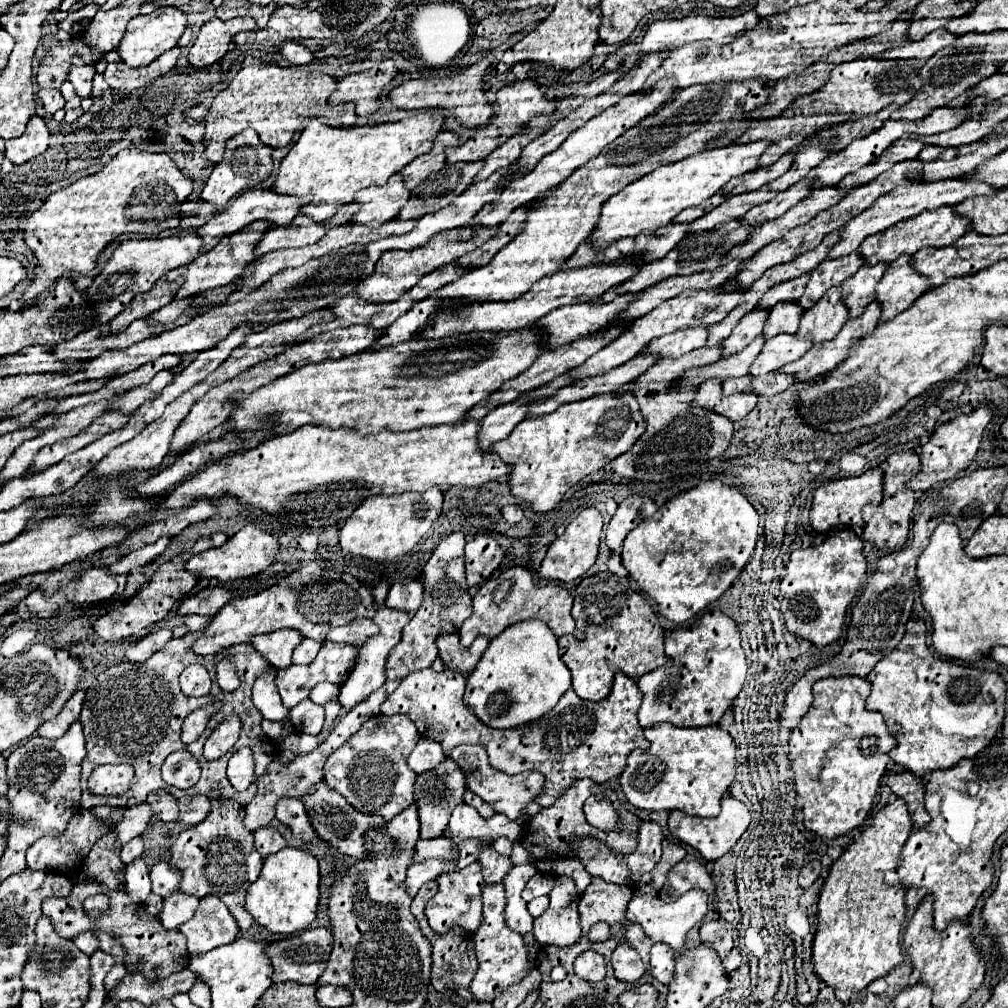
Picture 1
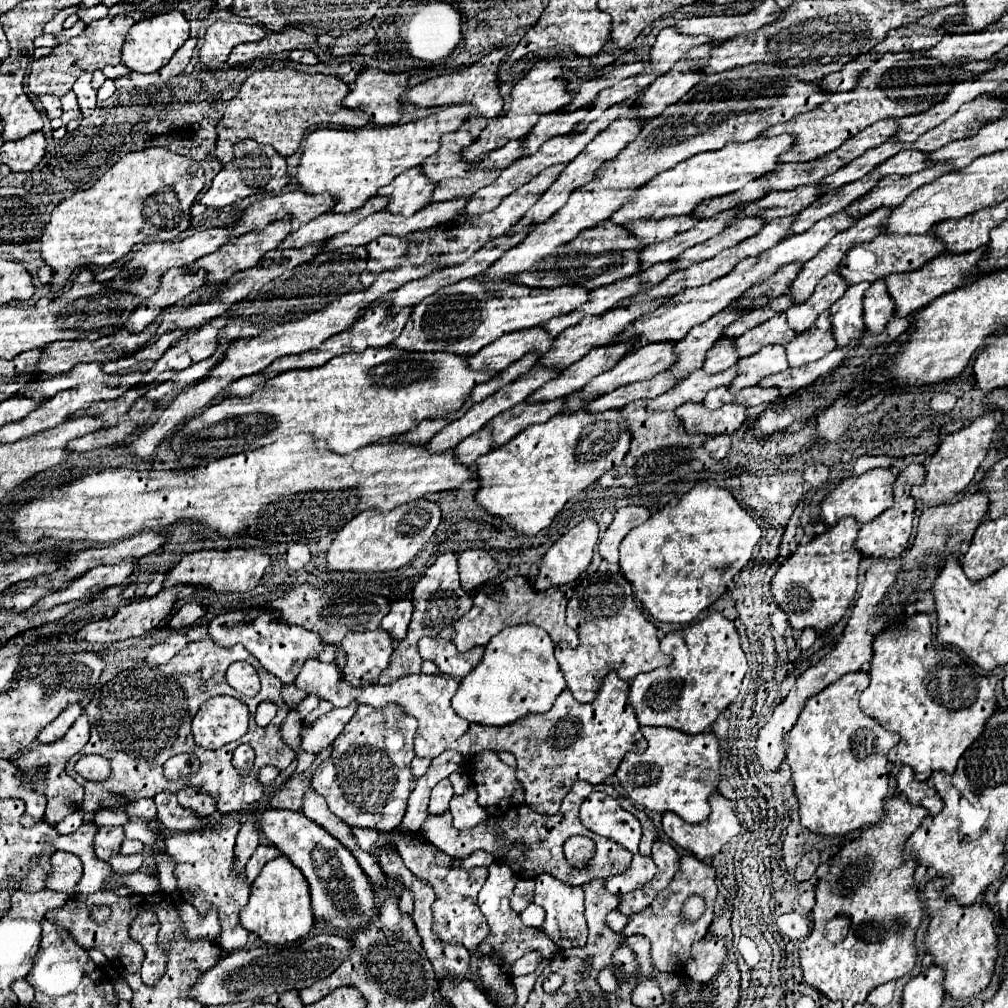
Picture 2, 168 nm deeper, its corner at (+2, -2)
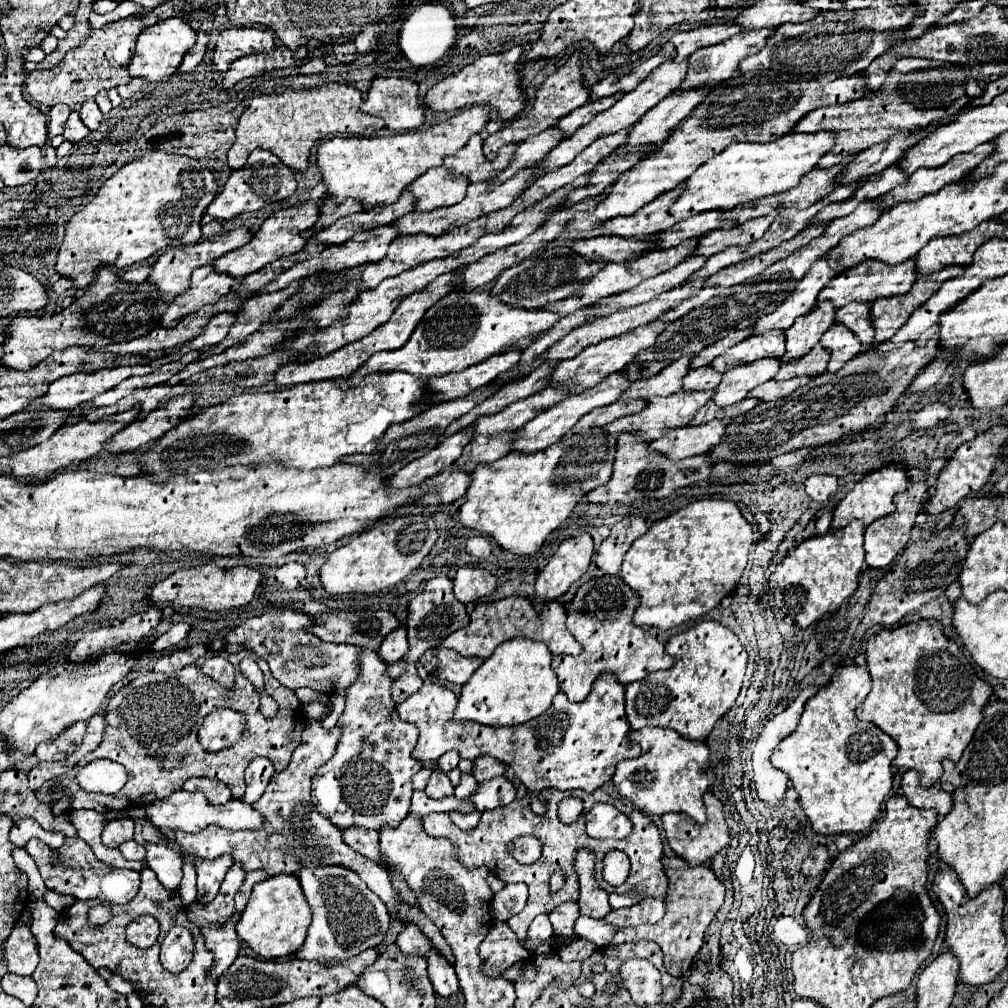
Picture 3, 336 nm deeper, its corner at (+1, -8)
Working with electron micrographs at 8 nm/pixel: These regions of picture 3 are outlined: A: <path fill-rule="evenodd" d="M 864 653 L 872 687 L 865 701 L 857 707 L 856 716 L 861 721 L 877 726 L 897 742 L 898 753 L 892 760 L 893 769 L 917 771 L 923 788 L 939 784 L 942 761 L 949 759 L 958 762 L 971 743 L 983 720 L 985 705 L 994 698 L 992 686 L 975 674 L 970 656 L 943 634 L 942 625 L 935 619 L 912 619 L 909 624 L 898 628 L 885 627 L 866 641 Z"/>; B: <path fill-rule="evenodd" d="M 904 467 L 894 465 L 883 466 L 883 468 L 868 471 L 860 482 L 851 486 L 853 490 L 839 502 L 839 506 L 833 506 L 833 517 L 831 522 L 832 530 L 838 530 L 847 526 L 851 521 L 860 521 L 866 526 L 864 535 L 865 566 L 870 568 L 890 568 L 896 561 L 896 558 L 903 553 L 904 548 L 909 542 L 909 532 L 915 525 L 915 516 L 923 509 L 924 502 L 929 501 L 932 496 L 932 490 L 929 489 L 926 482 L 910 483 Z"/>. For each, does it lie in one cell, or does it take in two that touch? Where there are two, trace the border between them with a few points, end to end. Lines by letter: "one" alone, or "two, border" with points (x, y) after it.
A: one
B: two, border (910, 483), (892, 499), (895, 507), (892, 512), (874, 519), (866, 526)

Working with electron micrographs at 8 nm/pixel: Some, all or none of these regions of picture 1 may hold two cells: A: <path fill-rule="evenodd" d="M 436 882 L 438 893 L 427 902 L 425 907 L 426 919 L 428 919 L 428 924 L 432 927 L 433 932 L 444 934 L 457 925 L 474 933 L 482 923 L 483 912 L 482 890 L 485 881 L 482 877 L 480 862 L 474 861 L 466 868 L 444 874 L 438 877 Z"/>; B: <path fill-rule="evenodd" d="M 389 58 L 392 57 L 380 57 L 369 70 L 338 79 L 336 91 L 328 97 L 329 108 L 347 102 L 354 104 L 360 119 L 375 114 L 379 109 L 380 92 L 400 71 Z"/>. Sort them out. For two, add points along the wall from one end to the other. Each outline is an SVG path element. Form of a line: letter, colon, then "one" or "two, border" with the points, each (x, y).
A: one
B: one

